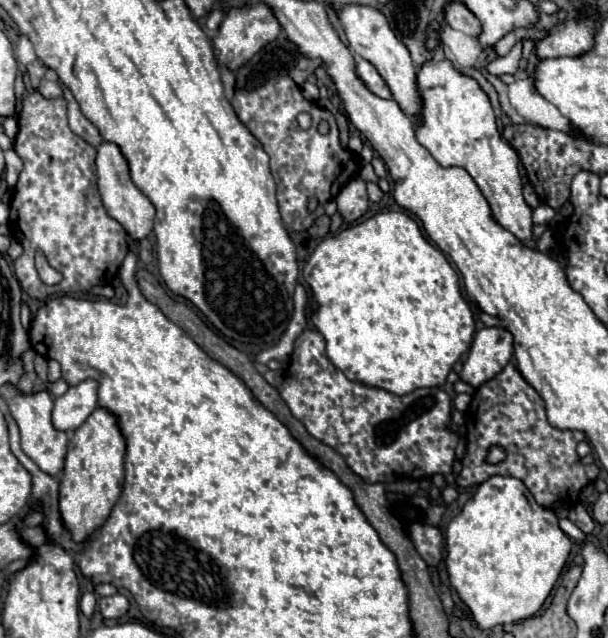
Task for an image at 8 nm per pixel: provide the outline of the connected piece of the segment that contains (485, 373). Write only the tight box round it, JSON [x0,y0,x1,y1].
[461,328,513,388]

